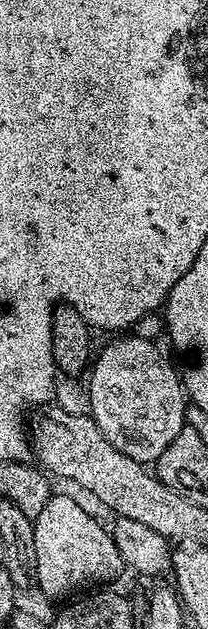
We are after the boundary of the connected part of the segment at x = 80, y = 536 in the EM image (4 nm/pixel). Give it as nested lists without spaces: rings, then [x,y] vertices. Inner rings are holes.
[[[51,496],[50,502],[40,511],[38,517],[33,518],[35,551],[36,551],[36,575],[38,576],[37,588],[41,594],[66,595],[70,591],[76,591],[76,587],[101,586],[103,583],[114,583],[114,580],[124,570],[124,562],[118,554],[118,548],[113,536],[85,509],[77,505],[70,497]]]

